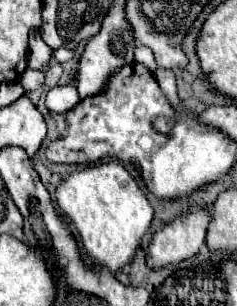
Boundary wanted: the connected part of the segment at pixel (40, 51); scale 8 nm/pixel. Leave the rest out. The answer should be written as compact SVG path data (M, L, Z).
M38 30L30 32L30 56L28 56L28 66L34 70L44 70L48 60L52 56L52 50L42 42Z

